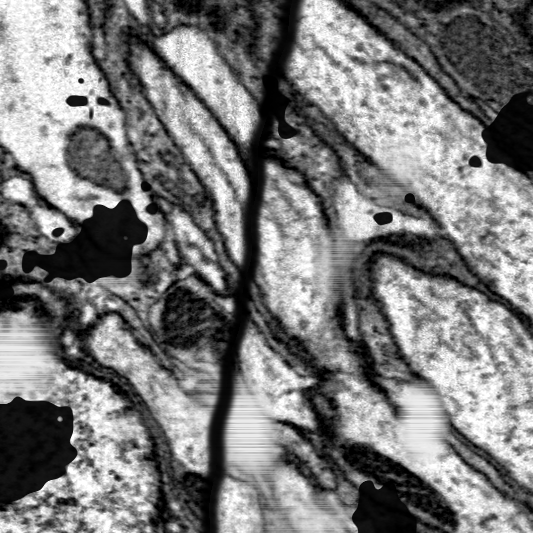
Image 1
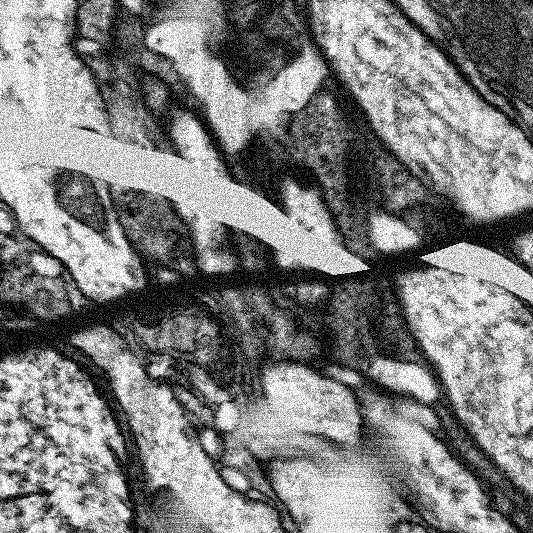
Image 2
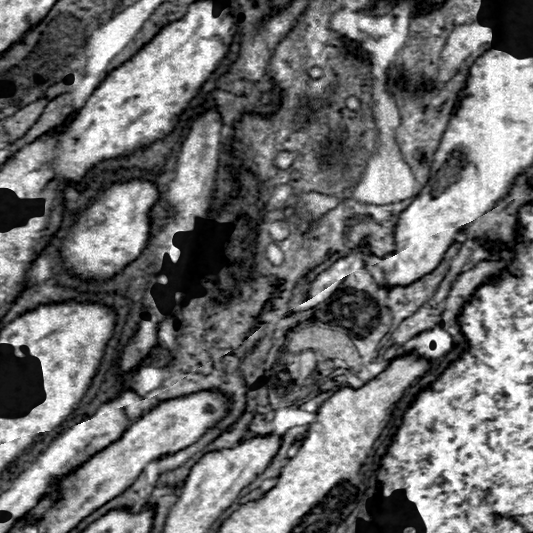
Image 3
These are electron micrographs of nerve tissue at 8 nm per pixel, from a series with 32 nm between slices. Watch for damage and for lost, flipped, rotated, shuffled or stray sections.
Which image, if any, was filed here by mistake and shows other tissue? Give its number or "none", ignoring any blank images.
none

